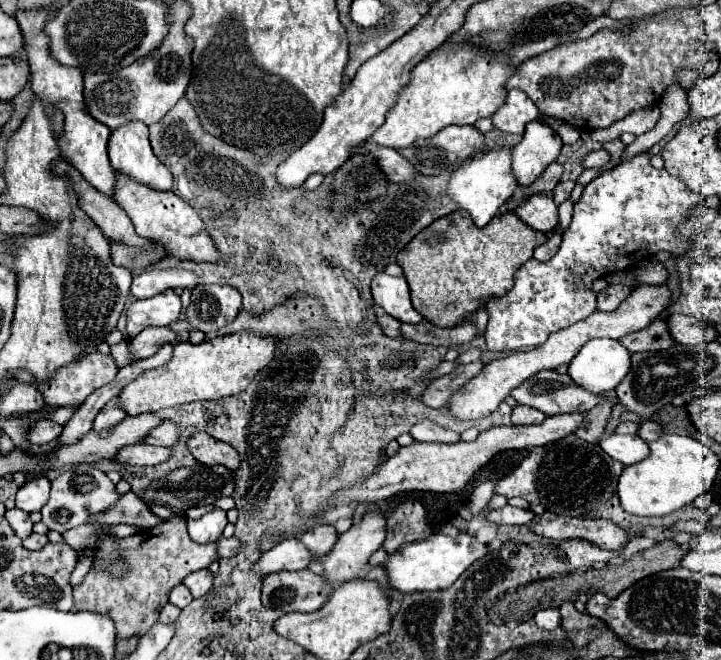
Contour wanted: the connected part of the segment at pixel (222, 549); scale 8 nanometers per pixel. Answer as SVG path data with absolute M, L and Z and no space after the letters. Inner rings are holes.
M221 538L221 540L217 542L219 556L221 556L221 558L231 558L231 556L235 556L235 552L239 550L237 544L239 544L239 542L237 542L235 538Z

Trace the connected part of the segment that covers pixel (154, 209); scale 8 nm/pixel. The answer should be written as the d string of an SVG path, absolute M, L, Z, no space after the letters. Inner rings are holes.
M115 172L113 200L127 212L139 236L163 244L171 256L189 258L197 262L219 260L219 252L215 250L215 244L209 238L199 214L195 214L195 210L187 202L179 200L179 196L175 196L173 192L155 192L151 188L143 188L143 184L139 186L135 184L135 180L127 180L127 176L119 176L119 172Z

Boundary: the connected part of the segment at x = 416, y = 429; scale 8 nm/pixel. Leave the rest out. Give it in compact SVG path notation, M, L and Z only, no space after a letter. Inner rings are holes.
M421 420L419 424L415 424L411 428L411 436L419 442L445 442L445 444L451 444L451 442L461 440L461 436L457 432L445 430L439 424L435 424L433 420Z

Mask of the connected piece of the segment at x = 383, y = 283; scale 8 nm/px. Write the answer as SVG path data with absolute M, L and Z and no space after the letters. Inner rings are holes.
M379 272L379 276L375 276L375 280L371 282L371 296L381 310L391 314L399 322L419 324L423 320L423 316L411 306L405 276L389 276L385 272Z

